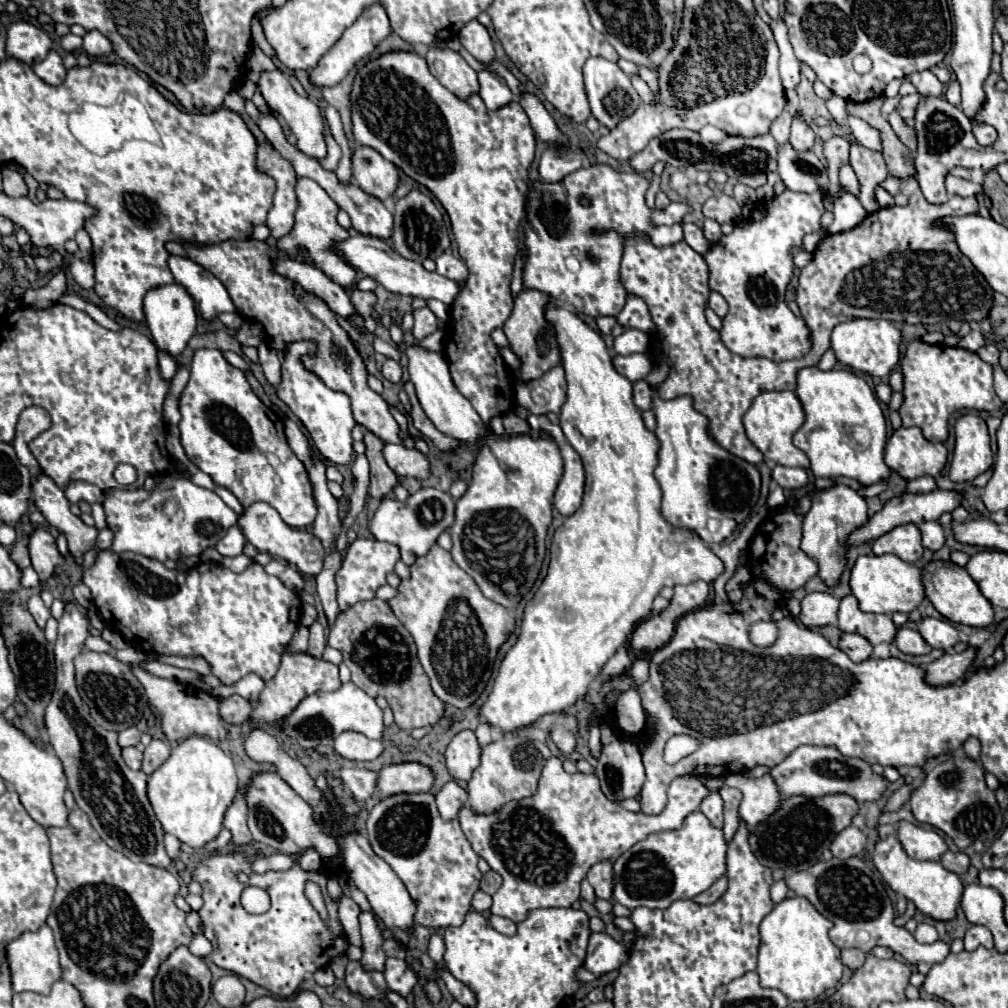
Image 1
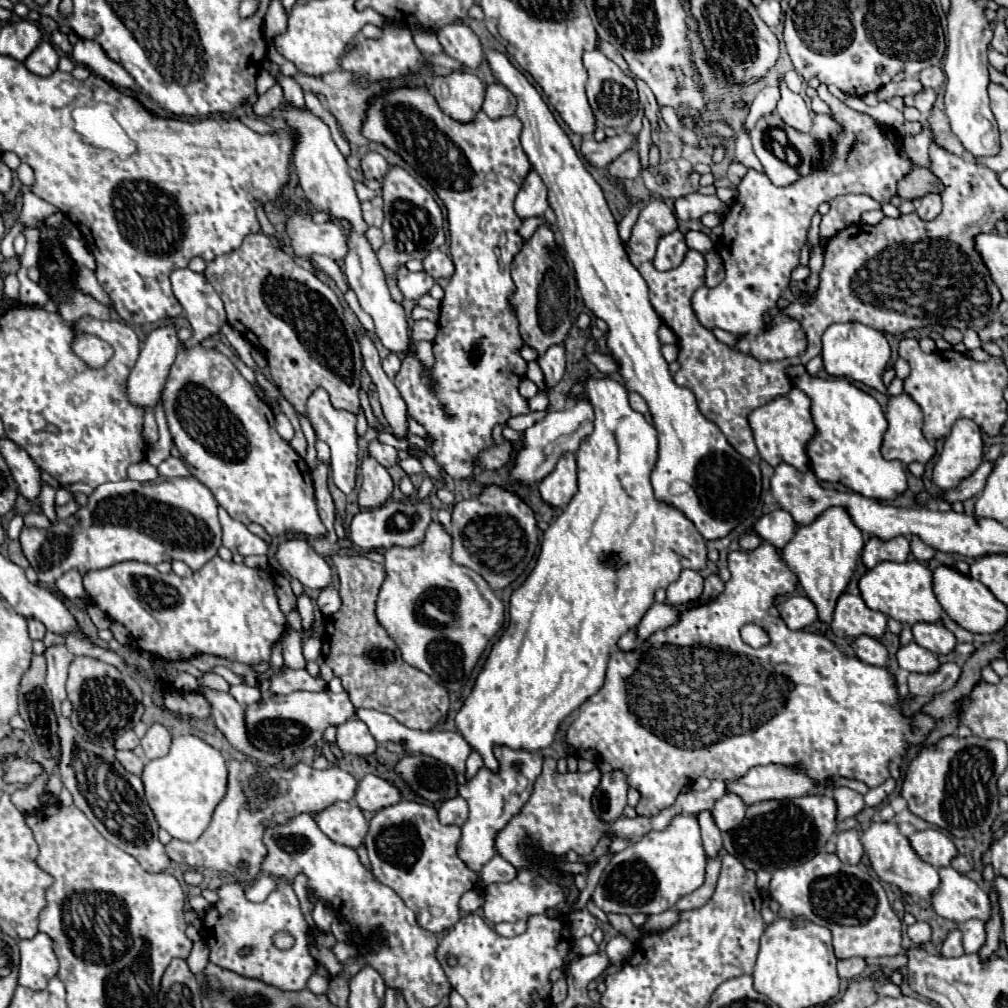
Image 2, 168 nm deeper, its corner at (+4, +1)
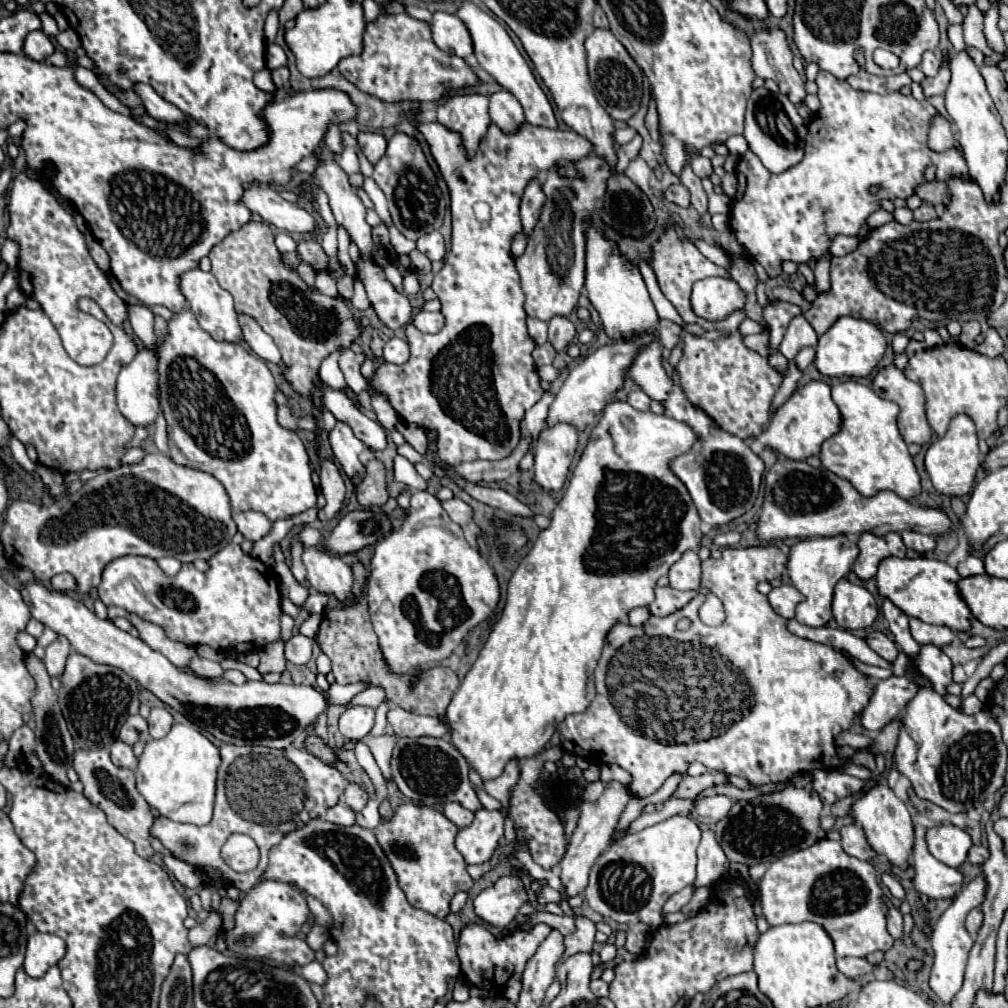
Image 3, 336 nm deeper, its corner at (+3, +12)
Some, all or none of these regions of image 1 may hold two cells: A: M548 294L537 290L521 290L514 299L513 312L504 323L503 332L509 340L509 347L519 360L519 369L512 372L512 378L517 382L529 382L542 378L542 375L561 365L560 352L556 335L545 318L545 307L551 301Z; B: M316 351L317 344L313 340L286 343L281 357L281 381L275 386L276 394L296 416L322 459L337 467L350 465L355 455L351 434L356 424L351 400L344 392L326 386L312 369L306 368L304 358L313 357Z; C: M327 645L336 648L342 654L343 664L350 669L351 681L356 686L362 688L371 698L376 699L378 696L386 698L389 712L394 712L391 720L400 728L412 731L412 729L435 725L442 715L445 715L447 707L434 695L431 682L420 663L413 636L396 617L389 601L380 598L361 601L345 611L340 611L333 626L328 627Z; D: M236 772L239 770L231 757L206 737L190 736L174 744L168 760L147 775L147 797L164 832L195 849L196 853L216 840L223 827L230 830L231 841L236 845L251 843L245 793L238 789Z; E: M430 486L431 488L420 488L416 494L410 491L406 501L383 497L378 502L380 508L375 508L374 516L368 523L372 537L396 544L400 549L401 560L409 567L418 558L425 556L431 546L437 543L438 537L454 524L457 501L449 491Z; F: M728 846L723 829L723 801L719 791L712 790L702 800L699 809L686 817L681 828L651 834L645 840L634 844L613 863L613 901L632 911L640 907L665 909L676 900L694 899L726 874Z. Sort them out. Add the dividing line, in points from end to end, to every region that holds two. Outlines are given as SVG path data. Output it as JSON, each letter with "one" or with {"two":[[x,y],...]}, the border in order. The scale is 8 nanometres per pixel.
{"A":"one","B":"one","C":"one","D":{"two":[[240,790],[223,816],[223,826]]},"E":"one","F":{"two":[[698,809],[713,824],[722,827]]}}

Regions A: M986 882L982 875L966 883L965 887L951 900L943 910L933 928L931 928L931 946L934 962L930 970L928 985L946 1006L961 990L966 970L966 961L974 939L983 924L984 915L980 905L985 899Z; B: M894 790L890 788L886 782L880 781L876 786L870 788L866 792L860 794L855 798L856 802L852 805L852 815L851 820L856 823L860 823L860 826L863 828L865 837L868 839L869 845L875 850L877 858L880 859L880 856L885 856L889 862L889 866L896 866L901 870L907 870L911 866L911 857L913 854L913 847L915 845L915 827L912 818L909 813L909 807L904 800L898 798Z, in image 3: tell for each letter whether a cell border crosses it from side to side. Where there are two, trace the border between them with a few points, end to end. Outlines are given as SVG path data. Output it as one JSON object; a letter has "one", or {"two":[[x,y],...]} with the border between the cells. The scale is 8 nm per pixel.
{"A":{"two":[[979,907],[975,906],[965,916],[965,928],[974,938]]},"B":"one"}

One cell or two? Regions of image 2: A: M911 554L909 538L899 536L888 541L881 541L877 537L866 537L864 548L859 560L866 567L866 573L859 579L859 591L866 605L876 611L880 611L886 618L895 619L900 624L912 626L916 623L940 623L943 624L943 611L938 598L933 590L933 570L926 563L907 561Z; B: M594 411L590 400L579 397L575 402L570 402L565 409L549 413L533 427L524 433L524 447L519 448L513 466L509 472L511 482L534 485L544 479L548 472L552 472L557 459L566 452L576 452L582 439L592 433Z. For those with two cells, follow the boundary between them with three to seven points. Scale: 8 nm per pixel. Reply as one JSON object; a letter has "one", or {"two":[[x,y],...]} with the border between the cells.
{"A":{"two":[[906,560],[883,560],[867,570]]},"B":"one"}

